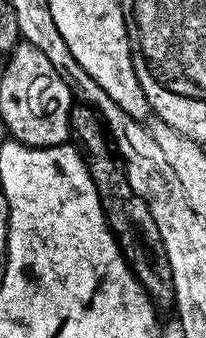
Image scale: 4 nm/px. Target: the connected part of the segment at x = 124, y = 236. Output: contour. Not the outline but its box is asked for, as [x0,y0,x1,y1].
[71,104,174,306]

